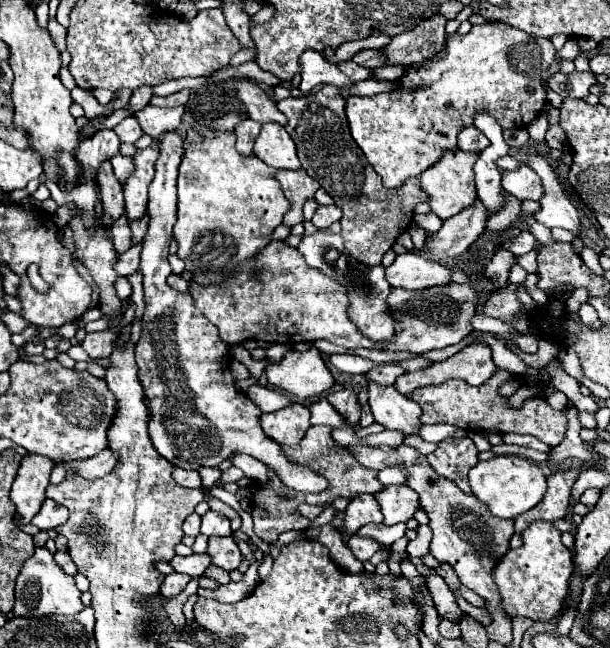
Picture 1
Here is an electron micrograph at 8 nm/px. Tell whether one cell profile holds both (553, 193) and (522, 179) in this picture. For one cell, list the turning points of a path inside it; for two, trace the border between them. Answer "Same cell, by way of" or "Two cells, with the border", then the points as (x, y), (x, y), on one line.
Two cells, with the border (524, 163), (528, 164), (538, 174), (538, 177), (540, 177), (541, 179), (544, 188), (544, 196), (539, 200), (539, 202)

